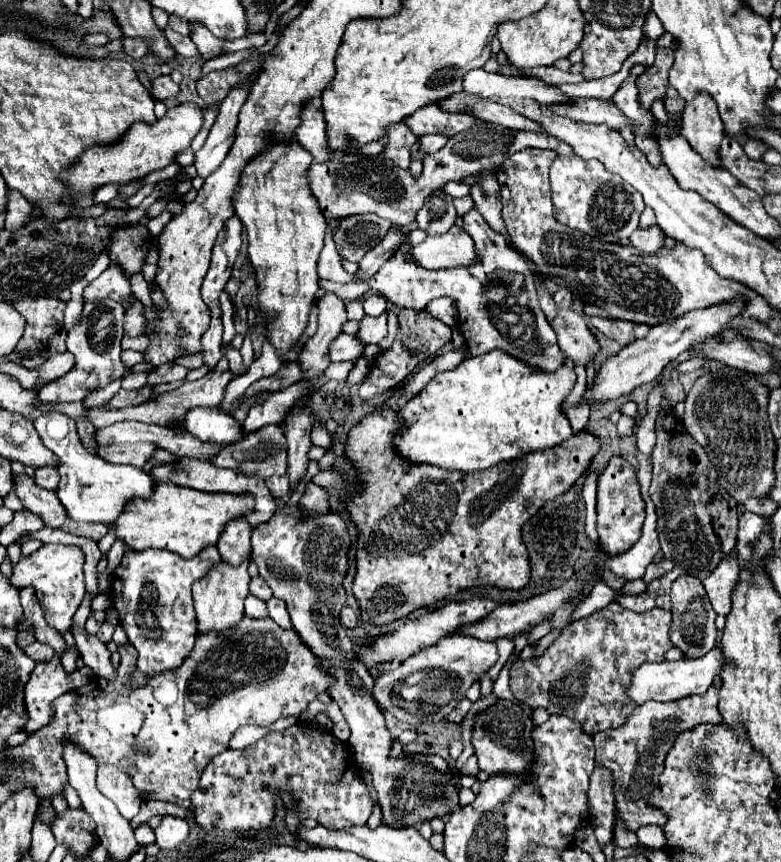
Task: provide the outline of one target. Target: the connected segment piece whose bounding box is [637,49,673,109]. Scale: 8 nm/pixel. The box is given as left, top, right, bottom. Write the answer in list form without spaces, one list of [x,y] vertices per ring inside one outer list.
[[[657,49],[655,63],[639,77],[639,101],[645,109],[651,109],[651,103],[655,99],[665,97],[665,85],[667,85],[667,73],[673,65],[673,51],[671,49]]]

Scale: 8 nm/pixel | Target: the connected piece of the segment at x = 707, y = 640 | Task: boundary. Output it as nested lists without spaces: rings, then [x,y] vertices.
[[[691,575],[679,577],[671,587],[671,641],[675,647],[683,651],[683,657],[703,657],[715,647],[717,627],[715,627],[715,611],[707,599],[703,583]]]

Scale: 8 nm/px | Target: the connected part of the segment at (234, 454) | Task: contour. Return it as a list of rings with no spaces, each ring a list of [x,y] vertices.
[[[265,425],[251,435],[247,435],[243,441],[225,447],[213,463],[217,467],[229,467],[233,471],[245,473],[245,475],[257,475],[259,479],[267,479],[271,475],[285,475],[287,473],[287,441],[283,435],[283,429],[279,425]]]

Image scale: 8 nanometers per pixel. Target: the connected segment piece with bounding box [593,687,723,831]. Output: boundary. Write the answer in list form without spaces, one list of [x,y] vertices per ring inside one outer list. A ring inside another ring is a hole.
[[[717,687],[707,689],[703,695],[683,697],[671,703],[655,703],[647,701],[641,707],[635,707],[633,713],[625,719],[623,725],[607,731],[599,731],[593,735],[595,739],[595,763],[607,767],[615,777],[615,809],[625,829],[635,831],[643,825],[663,825],[665,815],[647,805],[651,791],[657,785],[659,775],[663,773],[663,761],[669,753],[673,741],[681,731],[693,729],[701,723],[721,723],[721,715],[717,709]]]

